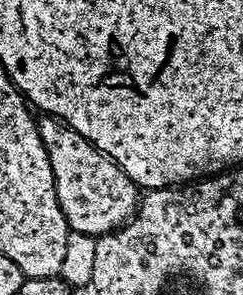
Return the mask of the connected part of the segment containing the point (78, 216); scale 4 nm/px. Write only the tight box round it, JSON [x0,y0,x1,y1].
[39,117,138,237]

